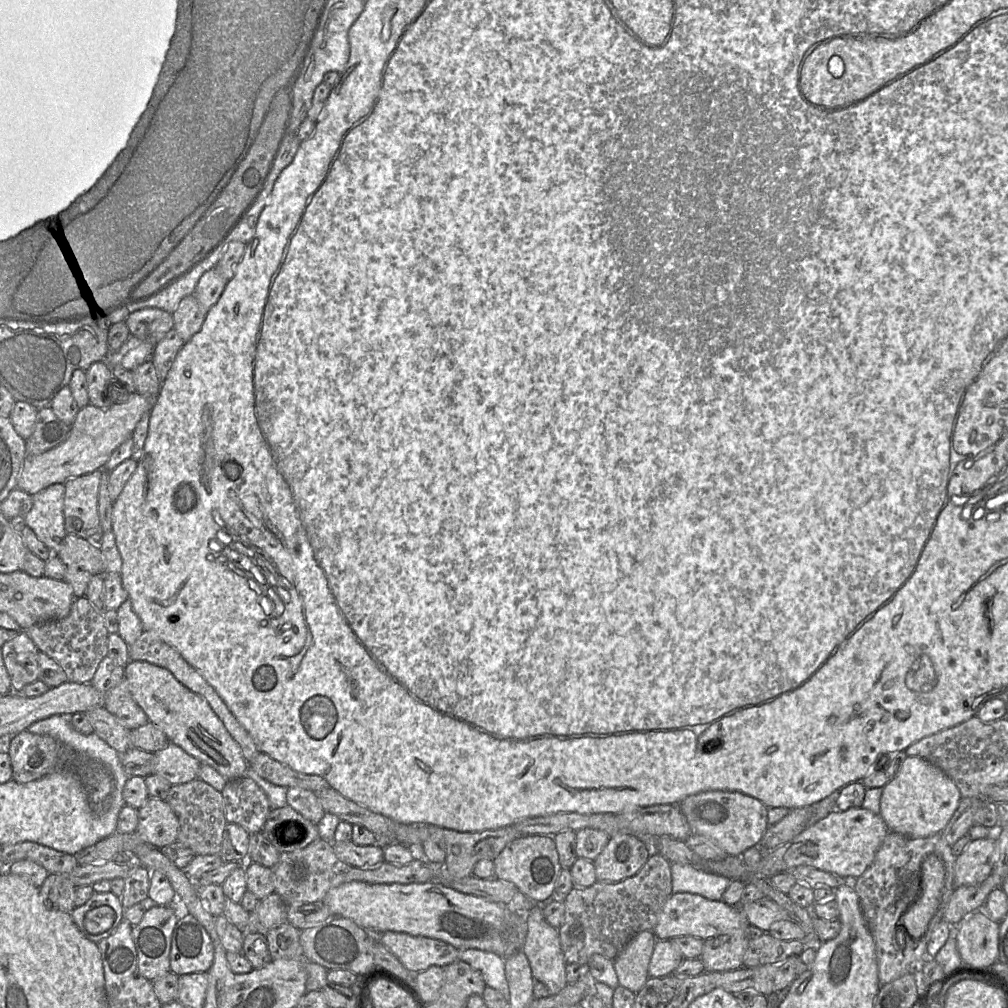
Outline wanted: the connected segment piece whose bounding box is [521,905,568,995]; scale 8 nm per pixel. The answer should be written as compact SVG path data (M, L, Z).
M534 905L526 920L528 932L521 950L529 960L534 979L544 983L550 995L555 995L568 985L559 929L546 922L542 905Z

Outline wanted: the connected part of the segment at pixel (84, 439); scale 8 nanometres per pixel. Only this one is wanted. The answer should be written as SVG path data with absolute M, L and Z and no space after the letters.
M131 393L122 403L98 408L87 405L79 409L64 442L38 455L27 455L18 477L17 487L30 495L53 484L65 484L69 479L105 468L111 454L123 442L132 437L141 417L150 412L155 396Z

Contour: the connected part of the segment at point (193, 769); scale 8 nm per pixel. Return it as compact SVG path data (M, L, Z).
M171 742L163 749L154 752L154 756L153 774L165 778L171 785L183 784L196 779L202 764Z

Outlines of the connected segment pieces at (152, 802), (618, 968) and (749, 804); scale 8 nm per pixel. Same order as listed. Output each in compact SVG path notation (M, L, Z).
M149 797L137 809L138 825L135 833L159 849L177 841L179 821L165 800Z
M645 930L636 934L628 941L625 947L614 959L614 968L620 986L627 988L634 993L637 993L642 989L649 978L648 968L657 940L658 939L653 931Z
M706 791L690 795L678 803L692 835L714 842L730 856L740 856L748 848L759 845L766 829L768 807L752 796L737 791Z

